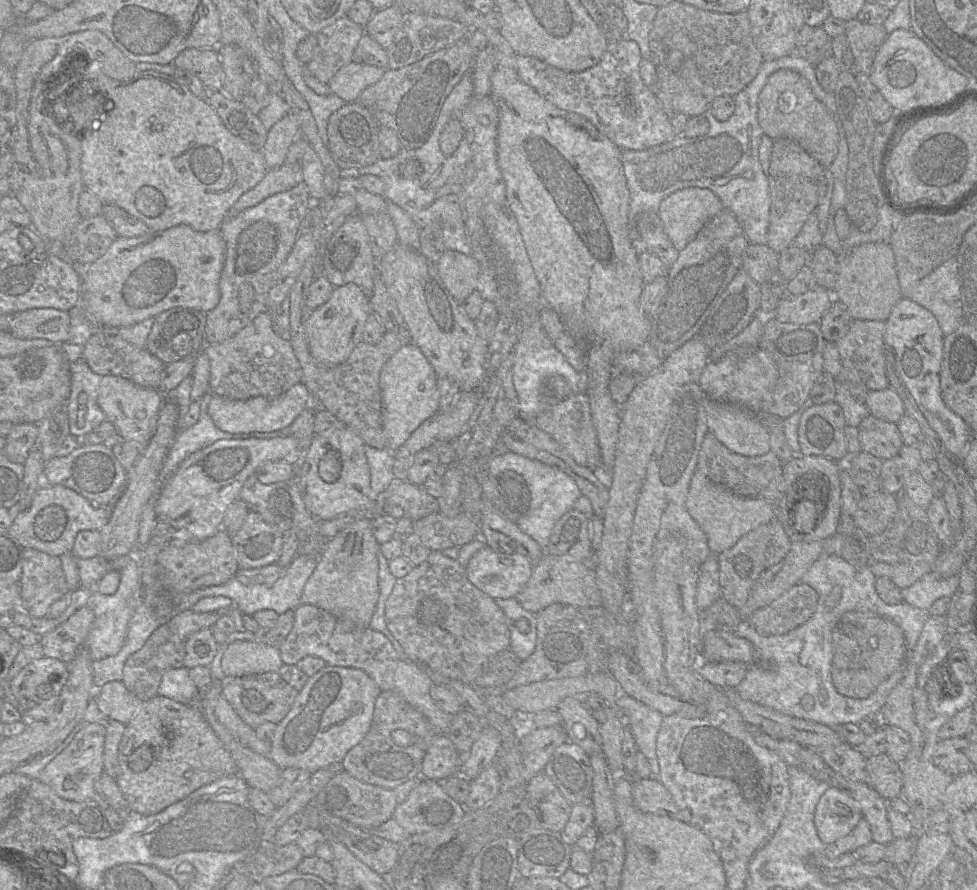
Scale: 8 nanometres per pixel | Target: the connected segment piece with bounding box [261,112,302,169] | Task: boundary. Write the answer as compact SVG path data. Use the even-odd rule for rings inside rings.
M291 112L268 130L266 142L261 150L268 169L285 163L288 148L299 136L302 136L299 120Z

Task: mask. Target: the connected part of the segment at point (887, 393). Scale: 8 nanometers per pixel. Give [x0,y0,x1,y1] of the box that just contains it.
[865,387,906,423]

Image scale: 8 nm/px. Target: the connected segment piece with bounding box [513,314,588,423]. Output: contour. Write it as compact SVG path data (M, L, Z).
M539 314L532 324L527 327L523 326L523 332L513 347L513 353L515 357L513 384L518 396L519 417L527 423L533 423L540 413L550 408L541 395L541 386L550 376L563 376L570 385L573 394L586 392L588 386L586 371L576 371L563 354L555 348L541 326Z

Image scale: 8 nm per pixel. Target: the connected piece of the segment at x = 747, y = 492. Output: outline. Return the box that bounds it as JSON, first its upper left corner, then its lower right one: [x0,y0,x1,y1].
[697,433,785,508]

